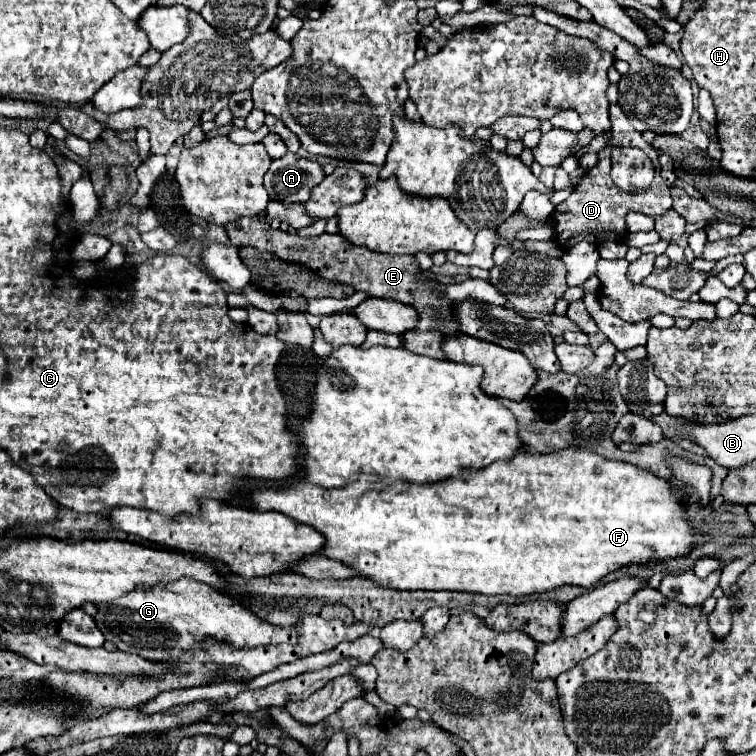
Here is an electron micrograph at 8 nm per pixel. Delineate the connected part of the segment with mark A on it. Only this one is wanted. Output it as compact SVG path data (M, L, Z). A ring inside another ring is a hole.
M284 154L272 160L264 186L272 200L280 202L306 202L310 192L324 180L324 168L320 162L310 158L298 158L298 154Z

